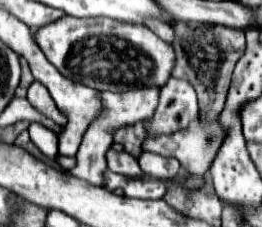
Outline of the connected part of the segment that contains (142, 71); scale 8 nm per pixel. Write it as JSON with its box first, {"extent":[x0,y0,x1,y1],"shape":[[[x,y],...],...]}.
{"extent":[33,16,175,92],"shape":[[[63,16],[57,22],[41,26],[33,36],[47,60],[63,76],[101,92],[125,92],[139,86],[163,86],[171,76],[175,62],[171,44],[155,36],[147,26],[133,22]]]}

